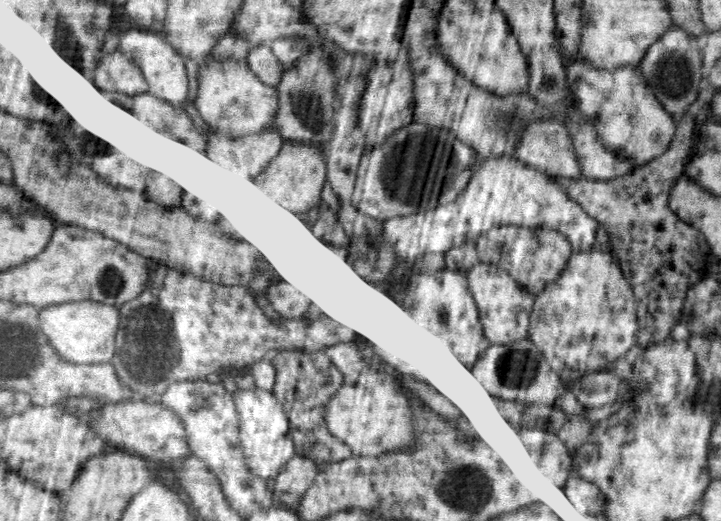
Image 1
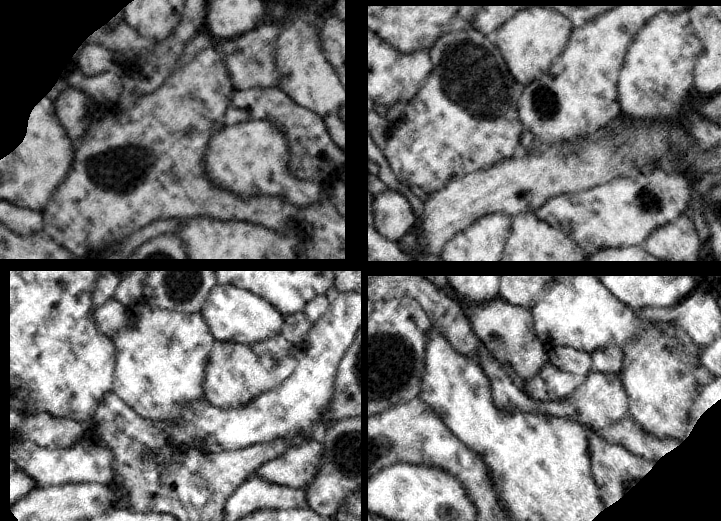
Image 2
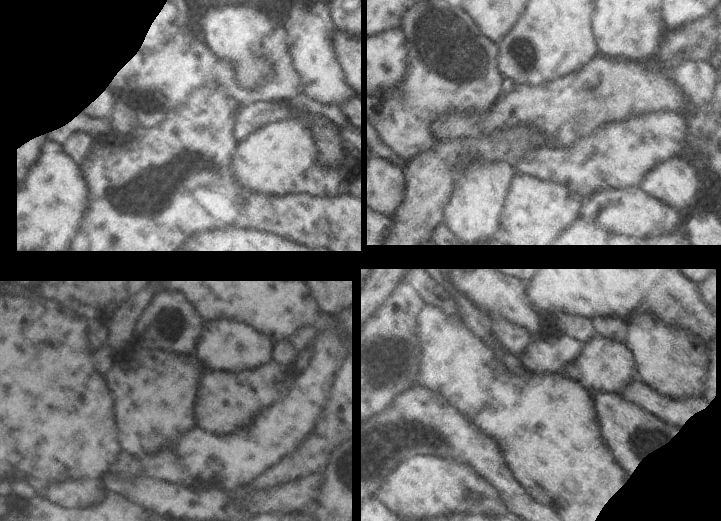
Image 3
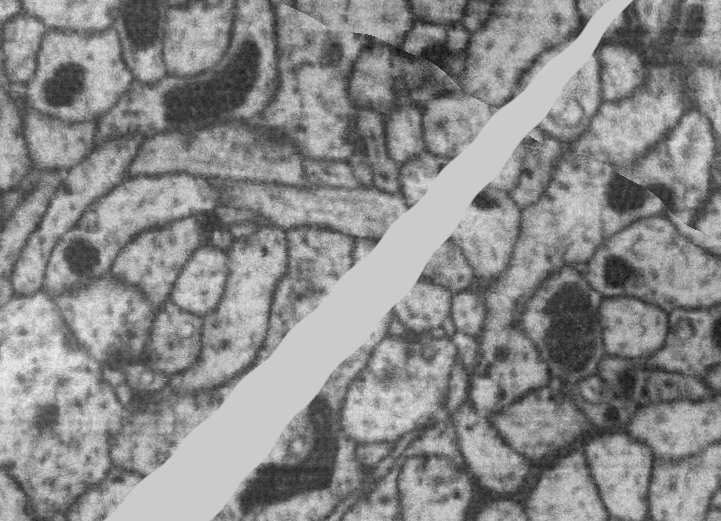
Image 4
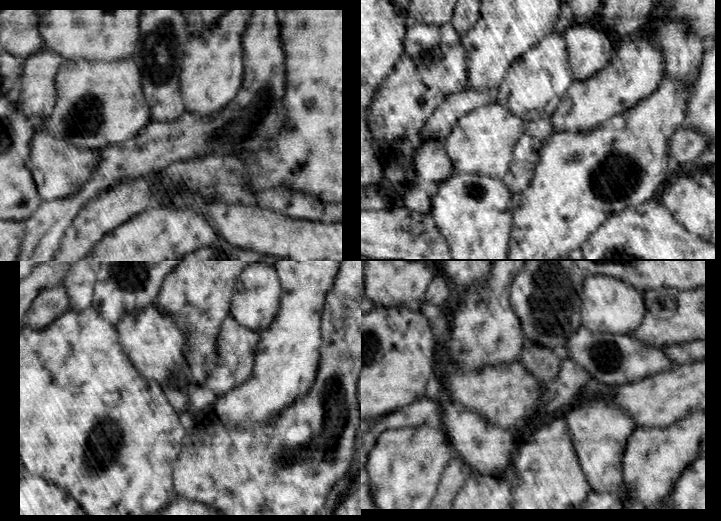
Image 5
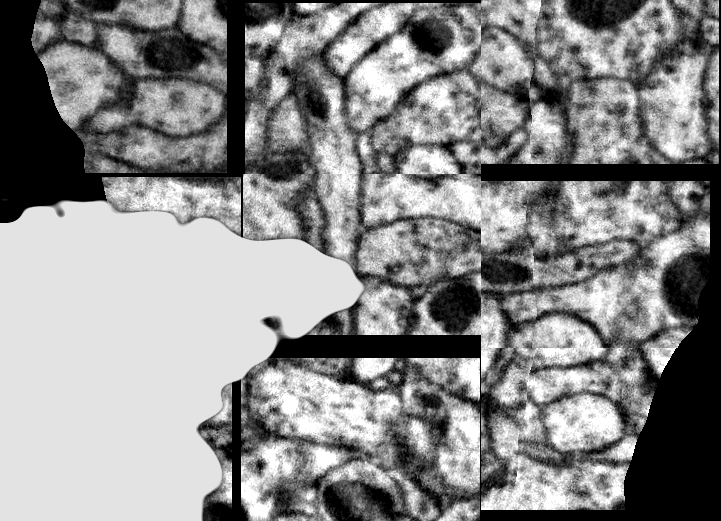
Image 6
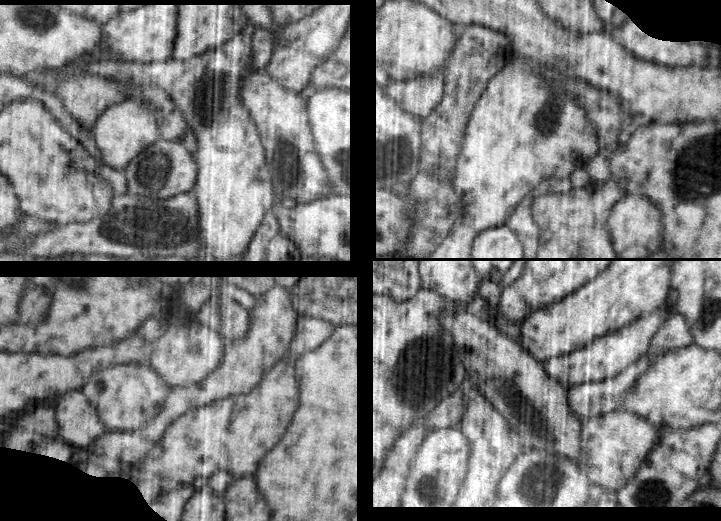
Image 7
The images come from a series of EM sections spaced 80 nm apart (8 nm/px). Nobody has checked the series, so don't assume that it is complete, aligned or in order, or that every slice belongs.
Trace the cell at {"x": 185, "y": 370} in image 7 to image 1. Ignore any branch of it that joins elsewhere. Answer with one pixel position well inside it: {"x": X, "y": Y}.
{"x": 234, "y": 160}

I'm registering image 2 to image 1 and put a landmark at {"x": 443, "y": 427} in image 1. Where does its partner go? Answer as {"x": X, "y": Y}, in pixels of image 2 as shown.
{"x": 172, "y": 203}

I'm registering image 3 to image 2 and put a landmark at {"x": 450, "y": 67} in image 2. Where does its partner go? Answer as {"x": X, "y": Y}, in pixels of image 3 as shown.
{"x": 419, "y": 35}

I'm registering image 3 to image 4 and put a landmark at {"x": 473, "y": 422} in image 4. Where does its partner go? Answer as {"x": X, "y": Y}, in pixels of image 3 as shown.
{"x": 330, "y": 70}

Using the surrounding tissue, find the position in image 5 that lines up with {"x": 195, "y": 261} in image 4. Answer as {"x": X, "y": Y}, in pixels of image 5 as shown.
{"x": 248, "y": 279}

